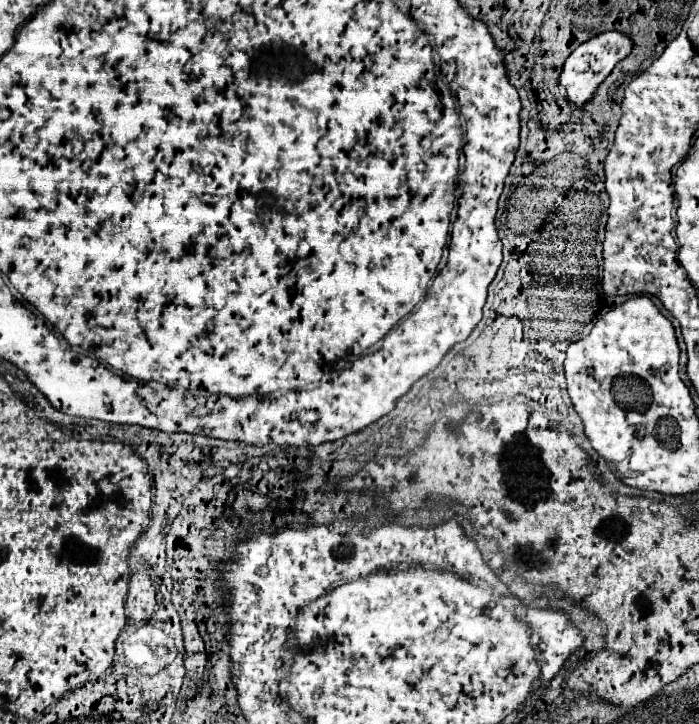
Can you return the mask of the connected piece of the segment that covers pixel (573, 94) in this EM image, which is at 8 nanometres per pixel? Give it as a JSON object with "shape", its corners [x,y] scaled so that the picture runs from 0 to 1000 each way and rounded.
{"shape":[[[861,44],[853,55],[841,55],[841,58],[830,61],[813,77],[813,83],[807,88],[807,97],[801,102],[801,119],[810,122],[813,141],[818,146],[835,146],[847,135],[847,130],[853,127],[853,122],[878,97],[878,91],[904,72],[904,64],[907,64],[904,55],[896,47],[890,47],[890,44]]]}

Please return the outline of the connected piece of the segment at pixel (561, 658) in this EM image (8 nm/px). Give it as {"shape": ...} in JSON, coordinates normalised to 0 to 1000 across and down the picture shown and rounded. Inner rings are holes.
{"shape":[[[741,829],[741,854],[761,870],[770,870],[775,881],[775,936],[787,942],[801,928],[807,914],[833,895],[835,876],[815,859],[813,848],[798,840],[758,840]]]}

